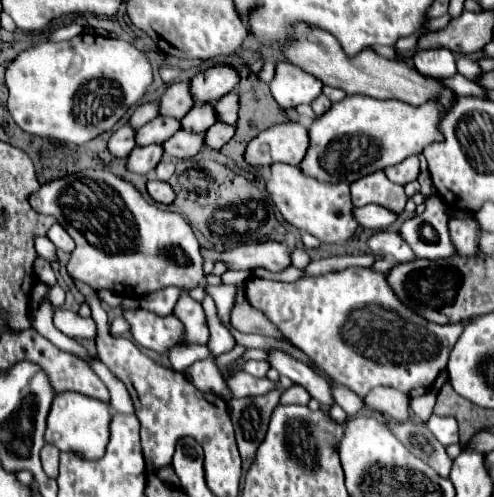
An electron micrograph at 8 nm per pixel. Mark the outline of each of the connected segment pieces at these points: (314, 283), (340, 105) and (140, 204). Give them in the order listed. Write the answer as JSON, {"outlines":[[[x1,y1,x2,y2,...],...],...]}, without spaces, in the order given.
{"outlines":[[[348,267,348,269,342,269,342,271,332,271,332,273,324,273,324,275,304,275,300,277,298,281,292,281,292,283,280,283,280,281,266,281,266,279,258,279,258,277,250,277,246,279,246,285,244,285,244,295,246,295,246,301,256,307,258,311,262,311,276,327,280,327,280,333,292,343,296,345,298,349,302,349,310,359,316,361,316,365,320,365,334,381,350,387,354,393,358,393,360,397,364,397,370,389,378,387,378,385,386,385,386,387,394,387,394,389,400,389,402,393,406,393,410,399,412,397,420,397,424,393,428,393,432,389,432,383,434,379,440,375,440,371,446,367,448,363,448,345,450,345,450,351,456,343,456,339,460,337,462,329,464,329,464,321,462,323,456,323,456,325,436,325,420,315,414,315,414,311,410,307,406,307,404,303,400,303,400,299,396,299,396,293,392,291,392,287,388,287,388,281,386,281,386,273,378,273,378,271,372,271,372,269,354,269,354,267]],[[348,95,312,123,310,149,300,169,320,181,352,183,364,175,402,163,406,157,422,153,426,145,444,141,438,129,442,111,444,107,434,99,420,107,412,107,396,99,376,101,366,95]],[[84,169,80,173,66,175,66,179,42,183,40,189,28,197,28,201,38,213,52,215,76,241,76,249,72,251,72,257,66,269,74,279,88,283,96,291,110,289,120,297,140,299,152,291,172,287,172,285,182,287,184,291,190,291,204,281,200,245,190,225,184,221,184,217,174,211,162,211,160,207,148,203,130,181,110,171]]]}

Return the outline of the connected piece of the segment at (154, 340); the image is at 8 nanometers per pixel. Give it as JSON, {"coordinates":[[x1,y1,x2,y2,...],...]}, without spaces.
{"coordinates":[[122,309,122,313,130,325,134,341,142,347,166,353,172,345,182,343,184,329,174,315,160,317,146,309]]}

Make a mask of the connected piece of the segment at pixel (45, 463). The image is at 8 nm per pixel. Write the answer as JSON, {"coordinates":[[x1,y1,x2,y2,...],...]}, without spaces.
{"coordinates":[[44,445,40,451,40,461,42,461,42,469,48,477,56,479,58,477,58,455,60,451,52,445]]}

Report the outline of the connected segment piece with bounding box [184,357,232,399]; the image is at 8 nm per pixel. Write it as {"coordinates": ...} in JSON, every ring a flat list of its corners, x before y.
{"coordinates":[[212,357,196,361,192,367,188,367,184,371,184,377,190,379,190,383,194,387,198,387,200,391,204,391,204,393,216,393,216,395,220,395,224,399,232,399,232,395,226,391,224,377,220,375,218,367,214,367]]}

